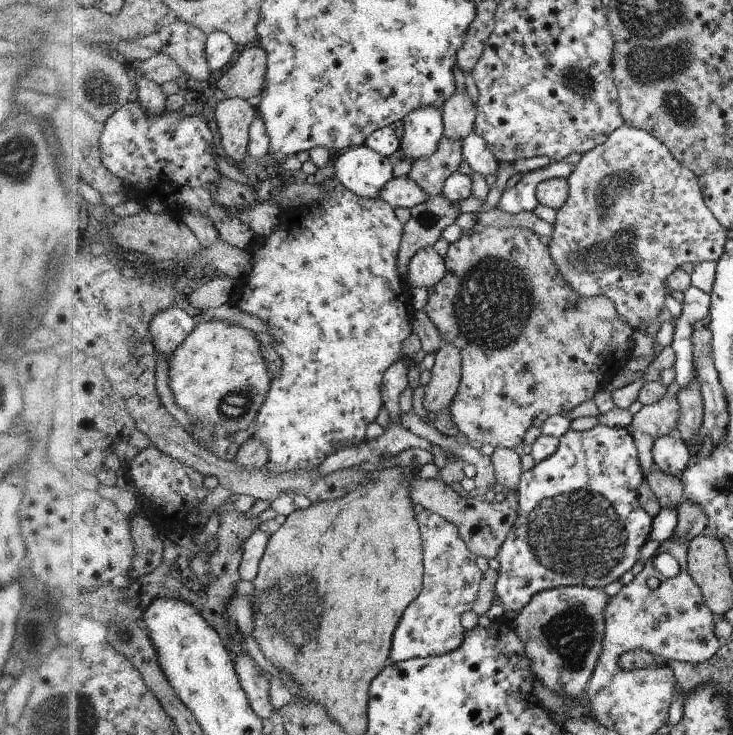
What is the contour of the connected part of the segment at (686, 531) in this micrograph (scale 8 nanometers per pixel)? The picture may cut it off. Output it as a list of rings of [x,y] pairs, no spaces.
[[[690,499],[682,500],[677,506],[677,519],[678,522],[675,528],[675,534],[670,539],[673,539],[674,537],[682,537],[683,539],[686,539],[687,542],[690,542],[696,535],[706,532],[709,521],[704,509],[698,503],[695,503]]]

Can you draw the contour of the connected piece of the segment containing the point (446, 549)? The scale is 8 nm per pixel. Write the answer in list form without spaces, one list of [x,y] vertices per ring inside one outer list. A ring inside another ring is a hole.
[[[424,509],[415,517],[420,526],[423,543],[423,590],[411,602],[412,606],[407,606],[408,614],[403,614],[404,622],[399,622],[400,628],[395,630],[395,638],[391,642],[391,657],[394,663],[420,657],[437,657],[458,649],[463,644],[463,638],[466,634],[461,623],[461,614],[473,608],[473,604],[476,602],[476,594],[478,594],[478,586],[480,586],[482,580],[482,572],[476,566],[477,556],[468,550],[454,524],[428,509]]]

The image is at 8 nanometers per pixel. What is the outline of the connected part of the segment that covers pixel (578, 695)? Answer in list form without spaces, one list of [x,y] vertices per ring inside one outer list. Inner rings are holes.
[[[576,584],[558,586],[535,594],[518,617],[512,620],[530,656],[532,670],[548,690],[561,694],[564,698],[568,697],[571,701],[584,700],[586,686],[590,684],[590,678],[603,650],[608,601],[610,597],[602,587]]]

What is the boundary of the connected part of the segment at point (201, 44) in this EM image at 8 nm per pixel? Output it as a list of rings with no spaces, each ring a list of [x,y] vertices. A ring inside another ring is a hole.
[[[176,19],[159,32],[162,52],[175,58],[186,70],[187,76],[198,81],[211,80],[213,68],[207,55],[209,34],[184,19]]]

